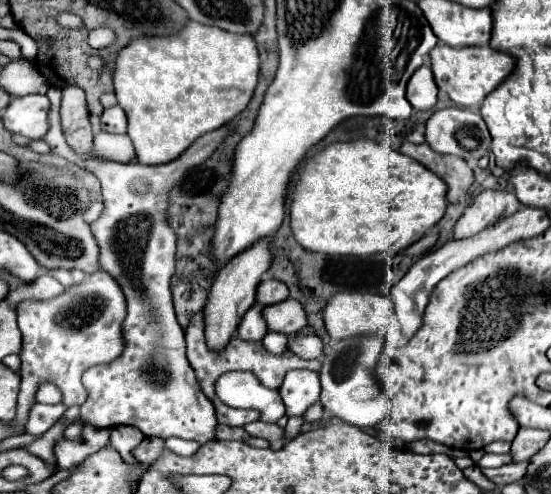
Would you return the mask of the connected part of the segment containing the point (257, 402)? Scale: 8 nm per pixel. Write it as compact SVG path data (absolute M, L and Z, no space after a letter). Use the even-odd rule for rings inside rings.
M232 371L216 381L216 395L226 405L260 411L260 421L276 423L284 415L278 391L264 387L250 372Z

